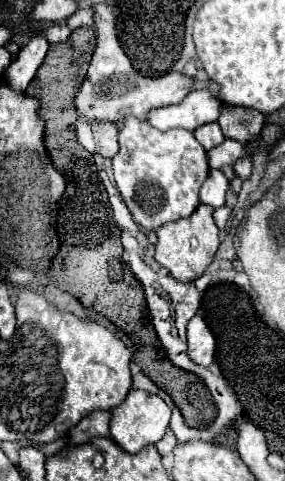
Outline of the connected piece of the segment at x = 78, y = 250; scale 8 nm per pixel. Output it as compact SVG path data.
M60 43L50 45L44 63L40 65L36 77L30 81L26 93L40 99L40 117L46 121L44 143L48 145L52 163L60 167L58 171L64 177L68 177L68 187L60 199L58 215L60 251L50 267L50 279L62 291L74 295L84 307L90 307L96 313L108 317L118 329L136 341L136 363L160 389L164 389L174 399L186 421L208 421L208 417L212 417L212 405L208 405L208 389L204 381L194 373L188 373L176 365L168 365L170 359L166 357L166 351L156 337L144 289L132 269L122 261L124 249L120 243L120 229L114 221L108 193L100 183L94 153L84 149L76 139L74 123L78 113L72 99L72 89L60 89Z

